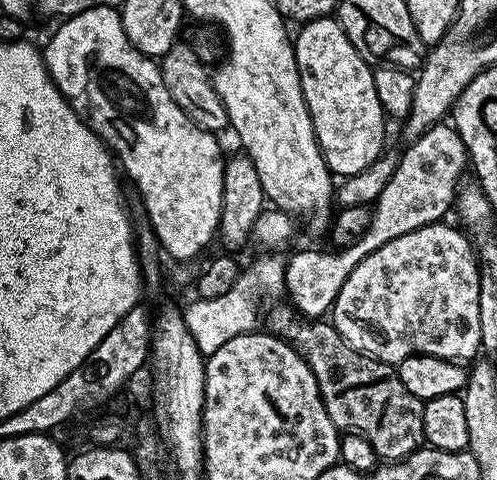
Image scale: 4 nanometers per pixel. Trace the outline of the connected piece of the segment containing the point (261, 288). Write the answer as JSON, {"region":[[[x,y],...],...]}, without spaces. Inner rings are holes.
{"region":[[[262,254],[250,268],[250,273],[239,275],[236,286],[221,298],[211,300],[195,299],[194,304],[184,308],[186,325],[202,352],[203,357],[211,356],[228,338],[236,338],[245,332],[255,331],[258,320],[258,292],[283,291],[286,282],[286,260],[278,254]]]}

